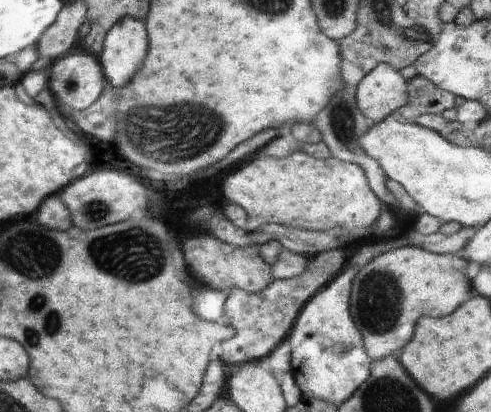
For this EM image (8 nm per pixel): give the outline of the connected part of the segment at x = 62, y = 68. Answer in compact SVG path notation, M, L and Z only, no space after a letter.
M69 53L55 60L47 87L54 99L77 111L87 109L105 87L100 60L90 53Z

